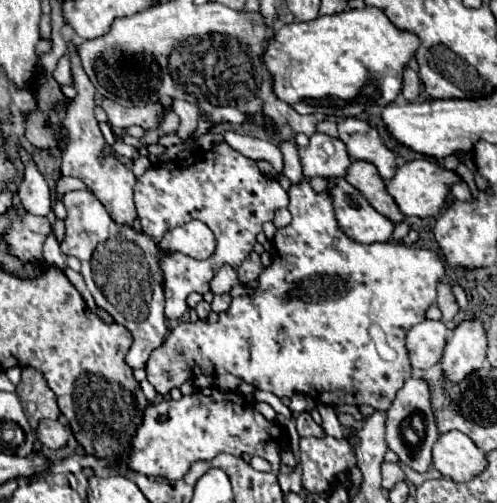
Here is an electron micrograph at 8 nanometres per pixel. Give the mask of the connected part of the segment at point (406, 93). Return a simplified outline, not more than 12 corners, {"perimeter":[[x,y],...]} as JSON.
{"perimeter":[[414,68],[404,72],[402,96],[416,102],[420,80]]}

